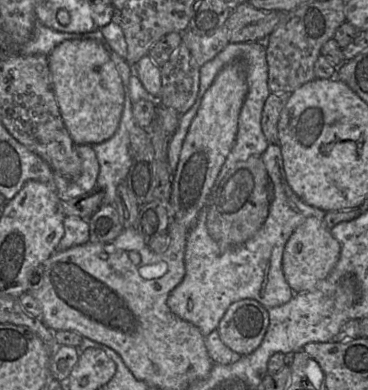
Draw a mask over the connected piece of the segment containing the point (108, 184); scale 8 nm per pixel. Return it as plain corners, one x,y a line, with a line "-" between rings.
129,82
128,87
123,87
123,89
124,109
117,131
110,139
91,145
100,166
96,187
104,193
102,205
114,205
117,187
125,181
132,164
132,157
129,154
129,137
136,122
132,113
133,102

